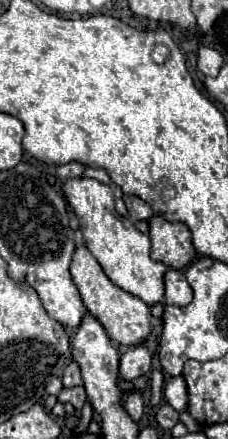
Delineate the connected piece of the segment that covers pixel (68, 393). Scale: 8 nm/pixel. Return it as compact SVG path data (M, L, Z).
M83 386L63 388L57 398L59 398L59 402L63 402L63 404L65 404L65 402L71 402L75 408L81 408L81 406L87 402L87 398L85 398L85 388L83 388Z

